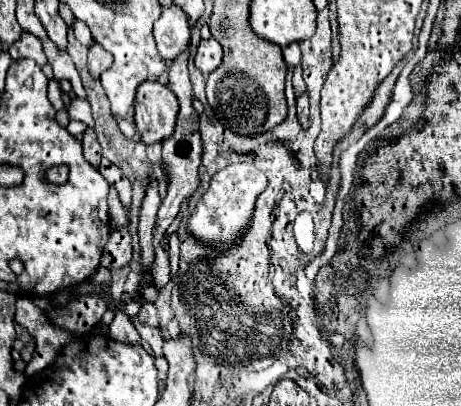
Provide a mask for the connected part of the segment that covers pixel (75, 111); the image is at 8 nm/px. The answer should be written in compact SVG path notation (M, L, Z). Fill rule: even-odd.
M77 96L70 99L67 112L69 112L69 118L71 118L71 120L81 120L81 122L85 122L87 126L93 126L93 118L91 118L91 106L89 106L89 102L86 99L82 99Z

